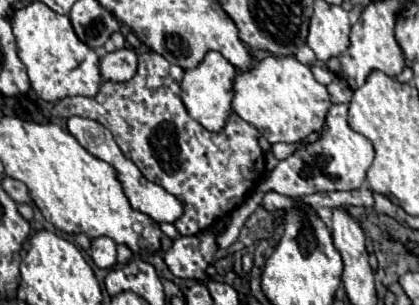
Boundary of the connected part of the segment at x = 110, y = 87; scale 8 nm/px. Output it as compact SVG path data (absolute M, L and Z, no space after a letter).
M147 51L139 55L139 69L131 81L103 81L97 97L61 99L51 109L51 115L59 119L79 115L107 127L123 155L139 167L143 177L183 201L185 213L175 227L181 235L195 235L227 217L259 187L265 173L265 157L257 143L259 131L239 115L233 113L221 133L211 133L191 119L177 95L181 77L183 69Z

